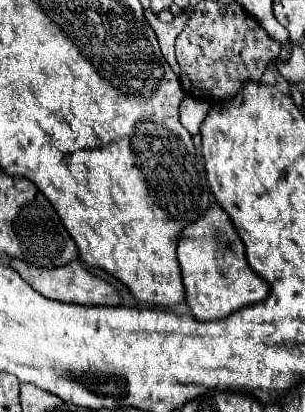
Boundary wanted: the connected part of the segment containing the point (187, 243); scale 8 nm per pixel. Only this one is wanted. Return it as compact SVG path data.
M216 201L208 205L198 221L182 231L178 241L178 261L186 289L186 305L198 321L224 319L242 307L264 301L270 293L270 285L248 265L242 239L228 213L220 209Z

